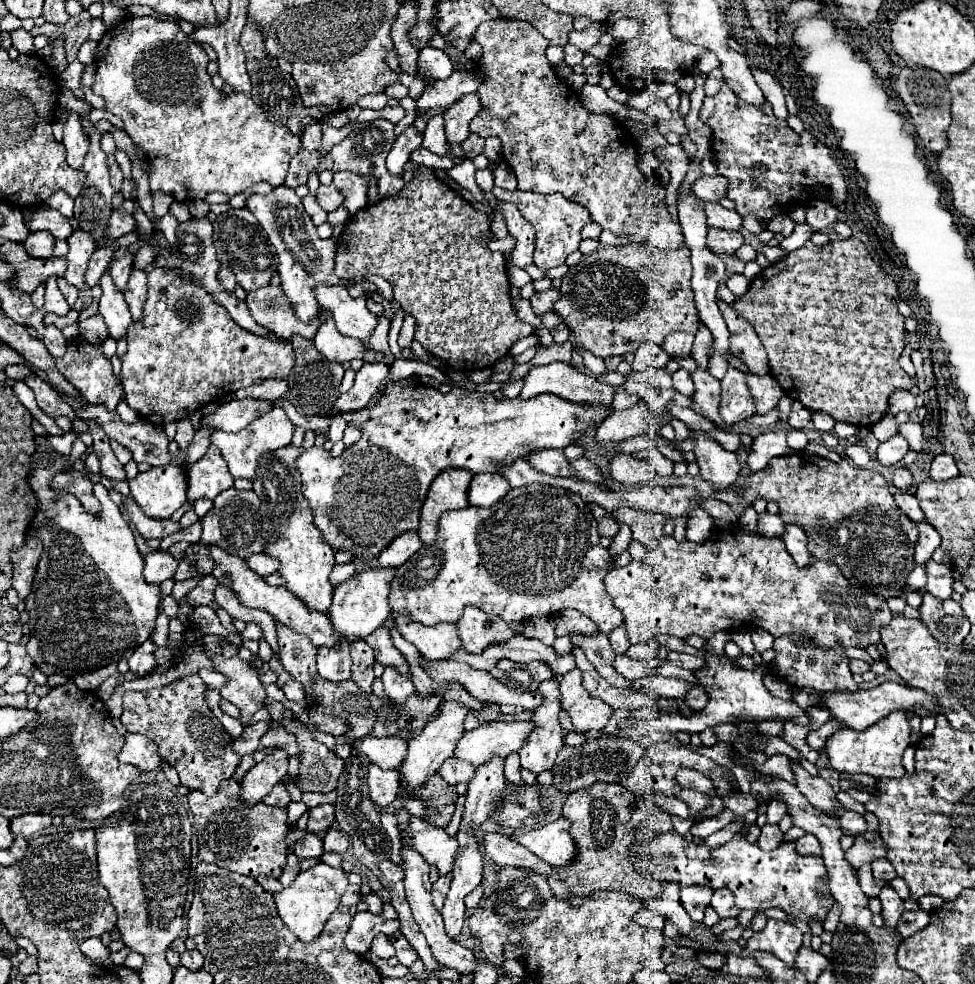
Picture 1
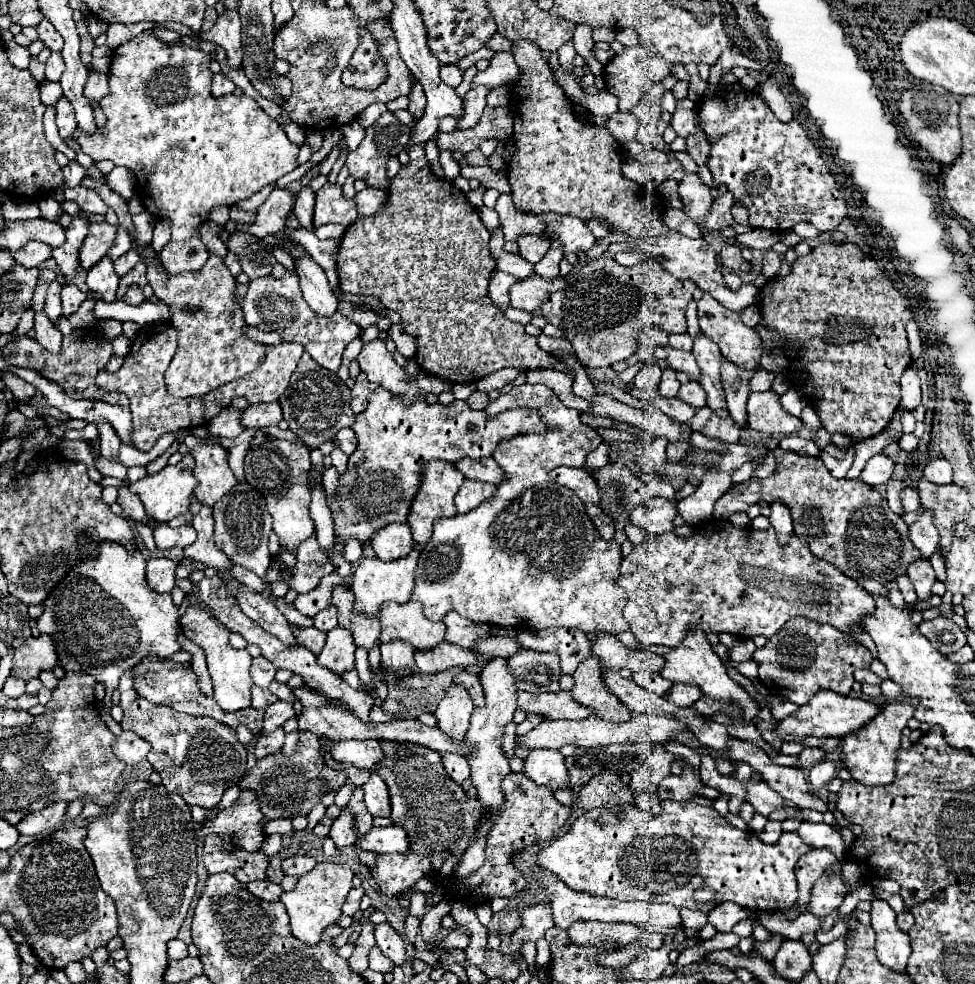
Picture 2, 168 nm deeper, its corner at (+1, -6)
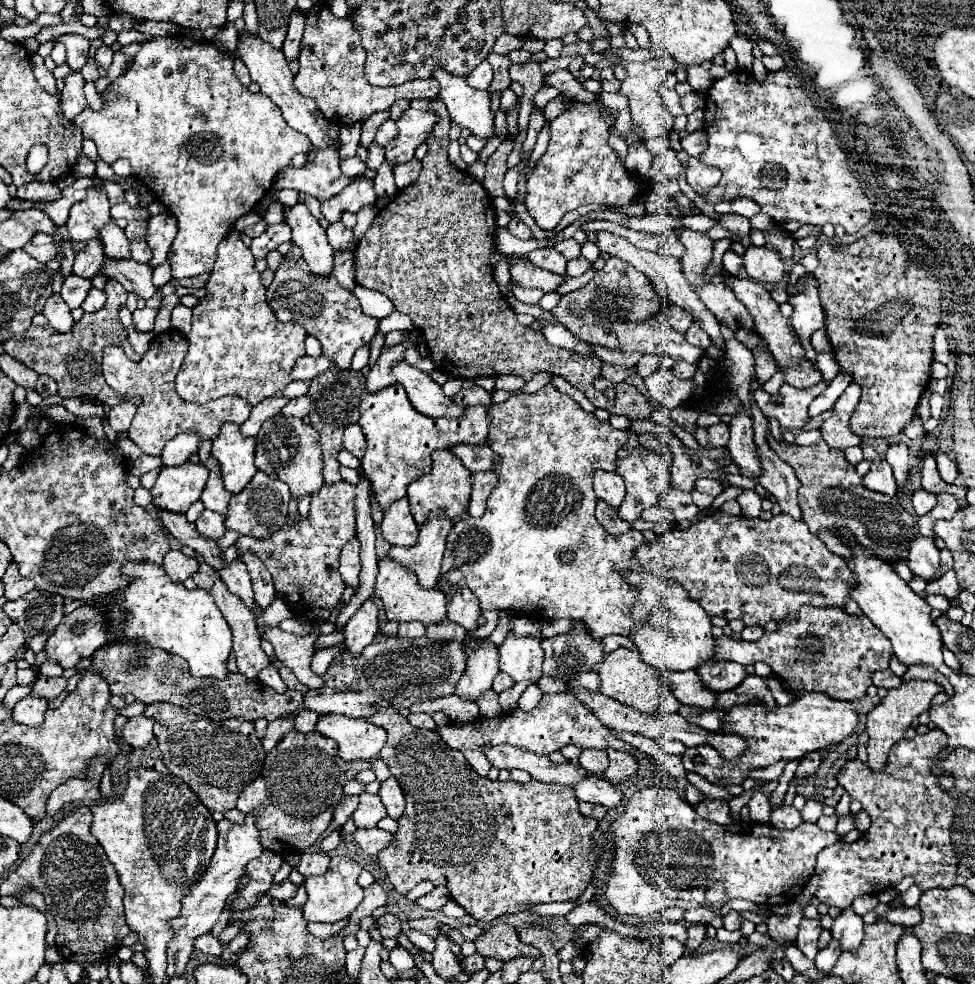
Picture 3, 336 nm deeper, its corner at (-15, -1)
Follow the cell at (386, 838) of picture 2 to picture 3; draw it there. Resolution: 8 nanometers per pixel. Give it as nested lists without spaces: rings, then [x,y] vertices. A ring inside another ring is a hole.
[[[358,828],[354,832],[354,840],[356,844],[368,854],[378,854],[378,850],[382,850],[386,846],[386,842],[392,840],[392,834],[380,830],[380,828]]]

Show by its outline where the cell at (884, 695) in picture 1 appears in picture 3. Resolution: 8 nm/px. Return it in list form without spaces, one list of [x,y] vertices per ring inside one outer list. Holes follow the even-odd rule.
[[[804,692],[788,706],[766,708],[764,704],[738,704],[732,706],[722,720],[722,734],[736,734],[748,742],[748,748],[736,760],[726,760],[708,744],[698,746],[700,762],[696,762],[694,772],[700,774],[710,784],[730,786],[742,784],[752,770],[766,768],[776,764],[778,760],[790,762],[800,760],[814,750],[824,750],[830,744],[840,744],[844,738],[854,734],[858,724],[858,714],[850,702],[832,702],[832,698],[824,698],[824,694]]]

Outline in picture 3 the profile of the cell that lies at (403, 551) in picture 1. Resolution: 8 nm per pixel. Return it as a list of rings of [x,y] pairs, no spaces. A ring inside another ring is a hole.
[[[400,498],[384,512],[384,520],[380,524],[384,540],[392,546],[414,546],[418,538],[418,524],[414,522],[408,510],[408,498]]]

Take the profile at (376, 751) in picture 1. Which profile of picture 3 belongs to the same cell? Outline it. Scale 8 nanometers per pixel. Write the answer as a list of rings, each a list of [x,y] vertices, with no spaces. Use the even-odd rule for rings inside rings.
[[[344,714],[320,716],[314,730],[336,740],[340,758],[344,760],[372,760],[386,742],[384,728],[364,718],[348,718]]]

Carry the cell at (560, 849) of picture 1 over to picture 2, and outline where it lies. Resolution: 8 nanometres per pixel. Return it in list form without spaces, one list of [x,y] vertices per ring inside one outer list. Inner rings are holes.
[[[662,801],[662,815],[650,815],[648,811],[642,811],[638,807],[624,807],[622,817],[614,817],[608,809],[598,809],[598,811],[590,811],[584,817],[578,817],[566,835],[550,841],[544,849],[540,849],[536,853],[536,861],[540,867],[560,875],[560,879],[564,879],[574,891],[584,891],[590,895],[602,895],[602,897],[612,897],[612,899],[624,899],[624,901],[650,901],[652,895],[656,897],[658,903],[672,903],[674,907],[682,909],[682,907],[690,907],[690,909],[700,909],[700,911],[710,911],[714,907],[714,903],[722,903],[722,901],[732,901],[744,909],[750,909],[752,913],[774,913],[774,911],[782,911],[788,907],[794,907],[796,899],[798,899],[798,883],[796,883],[796,875],[794,875],[794,865],[796,865],[796,852],[807,852],[811,848],[808,847],[798,835],[797,832],[782,833],[782,837],[778,839],[778,843],[774,845],[764,845],[752,831],[740,831],[736,827],[732,827],[714,807],[706,807],[700,805],[700,801]],[[700,887],[710,887],[714,891],[714,899],[708,903],[700,903],[694,899],[694,893]]]

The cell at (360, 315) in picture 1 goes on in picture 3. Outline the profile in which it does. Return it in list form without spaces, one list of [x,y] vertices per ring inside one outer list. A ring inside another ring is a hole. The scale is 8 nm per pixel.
[[[304,202],[288,210],[286,224],[292,228],[292,242],[302,250],[302,258],[308,262],[310,270],[318,274],[318,254],[324,254],[324,250],[328,254],[326,230],[320,228]]]

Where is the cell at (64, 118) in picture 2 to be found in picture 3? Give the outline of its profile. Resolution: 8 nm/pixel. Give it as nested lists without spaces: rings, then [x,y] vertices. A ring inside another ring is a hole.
[[[72,72],[64,78],[64,88],[60,92],[60,106],[66,120],[72,120],[86,108],[86,98],[82,88],[84,88],[84,78],[80,72]]]

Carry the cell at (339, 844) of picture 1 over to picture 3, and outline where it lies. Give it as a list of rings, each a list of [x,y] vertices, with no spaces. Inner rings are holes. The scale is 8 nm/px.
[[[360,794],[360,804],[354,812],[354,822],[358,828],[374,828],[386,816],[384,804],[376,794]]]

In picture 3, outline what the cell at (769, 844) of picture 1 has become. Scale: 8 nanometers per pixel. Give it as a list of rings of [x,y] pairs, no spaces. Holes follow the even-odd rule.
[[[780,806],[772,812],[770,824],[780,830],[794,830],[796,826],[802,824],[802,816],[794,806]]]

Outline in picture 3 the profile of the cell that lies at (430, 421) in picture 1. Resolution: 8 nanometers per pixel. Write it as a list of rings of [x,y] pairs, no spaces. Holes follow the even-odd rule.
[[[392,384],[374,394],[360,394],[358,426],[366,436],[366,454],[362,458],[364,472],[372,480],[378,504],[386,510],[392,502],[406,496],[410,482],[424,476],[432,468],[432,452],[448,450],[456,444],[486,444],[488,416],[484,406],[468,406],[464,418],[428,418],[416,412],[406,396],[404,386]]]

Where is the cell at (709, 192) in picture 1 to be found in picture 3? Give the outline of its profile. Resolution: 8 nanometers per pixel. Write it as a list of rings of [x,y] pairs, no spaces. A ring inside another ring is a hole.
[[[736,214],[722,216],[722,218],[720,218],[720,224],[722,224],[726,230],[730,230],[732,234],[736,234],[740,242],[742,242],[746,236],[750,236],[750,220],[744,218],[744,216],[736,216]]]

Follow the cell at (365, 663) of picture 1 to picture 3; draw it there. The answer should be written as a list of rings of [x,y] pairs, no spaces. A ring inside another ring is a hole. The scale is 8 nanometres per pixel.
[[[410,714],[410,716],[408,716],[408,722],[410,722],[414,728],[436,730],[436,722],[434,722],[432,716],[428,716],[428,714]]]

